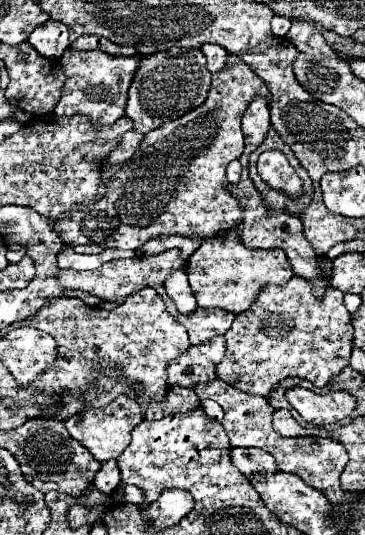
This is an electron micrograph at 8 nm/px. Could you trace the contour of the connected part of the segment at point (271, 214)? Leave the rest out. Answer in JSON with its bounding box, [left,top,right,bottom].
[227,157,327,297]

